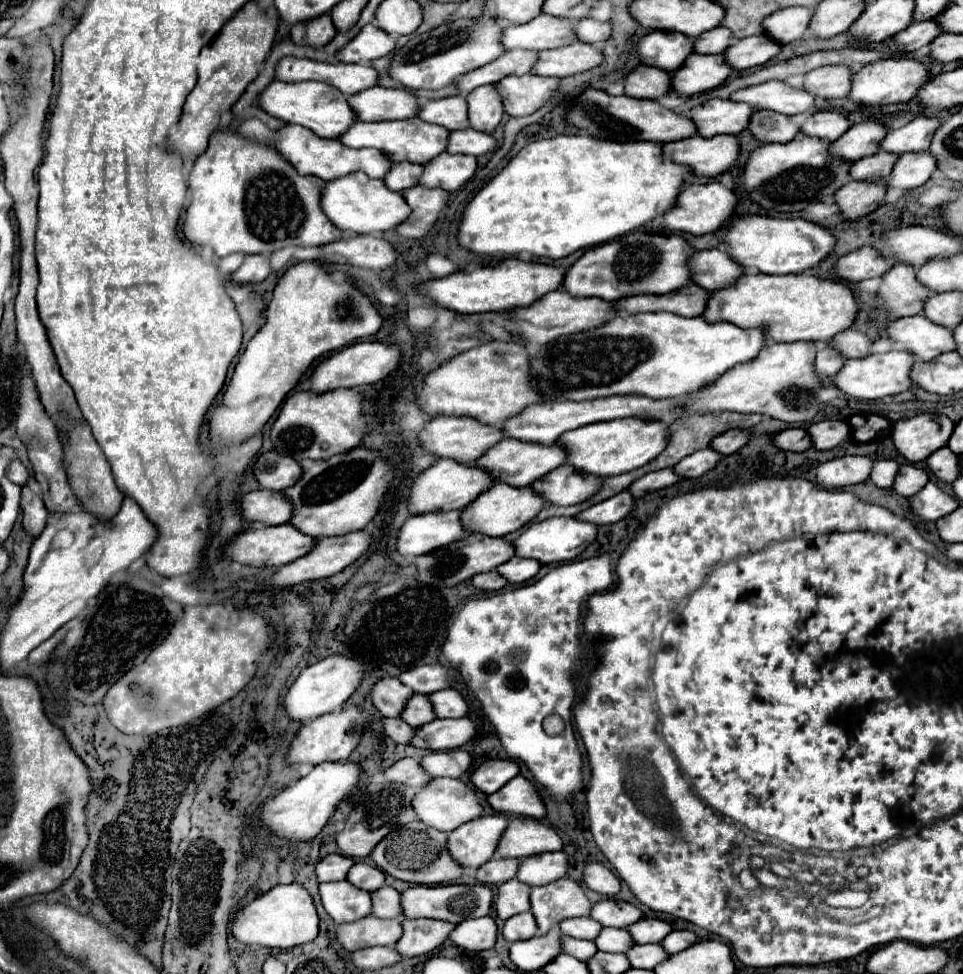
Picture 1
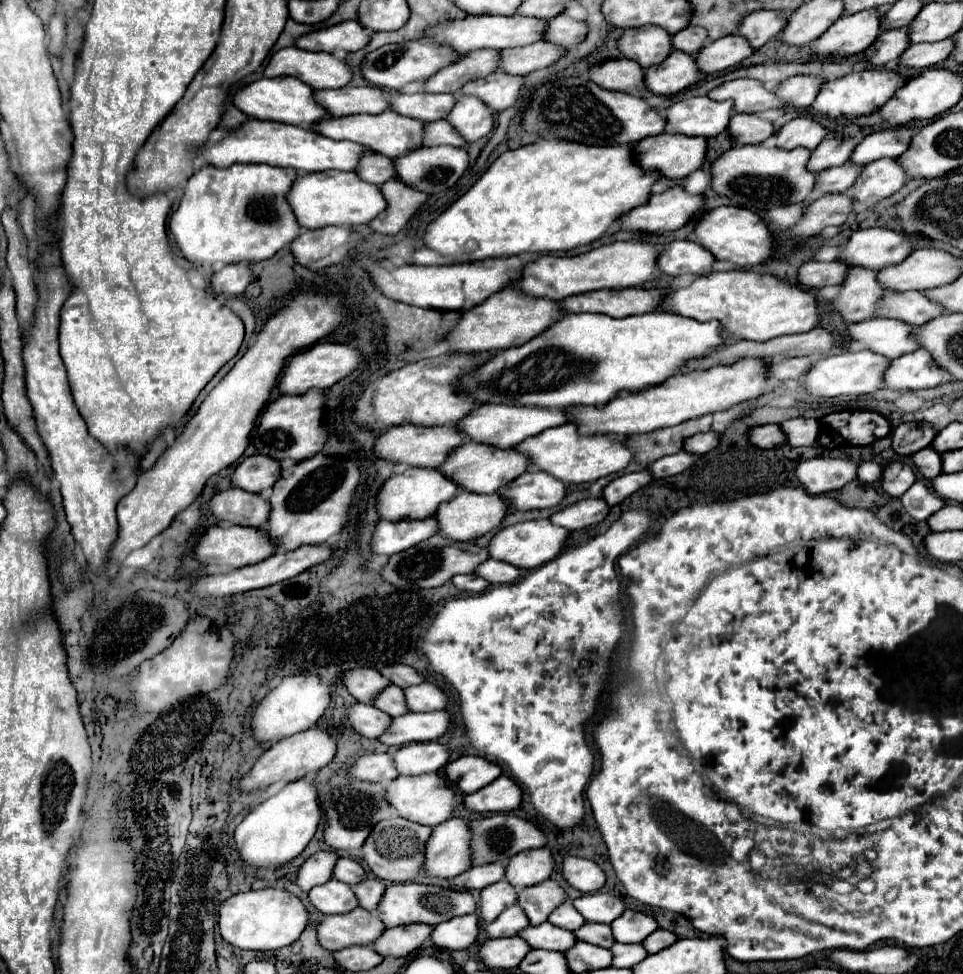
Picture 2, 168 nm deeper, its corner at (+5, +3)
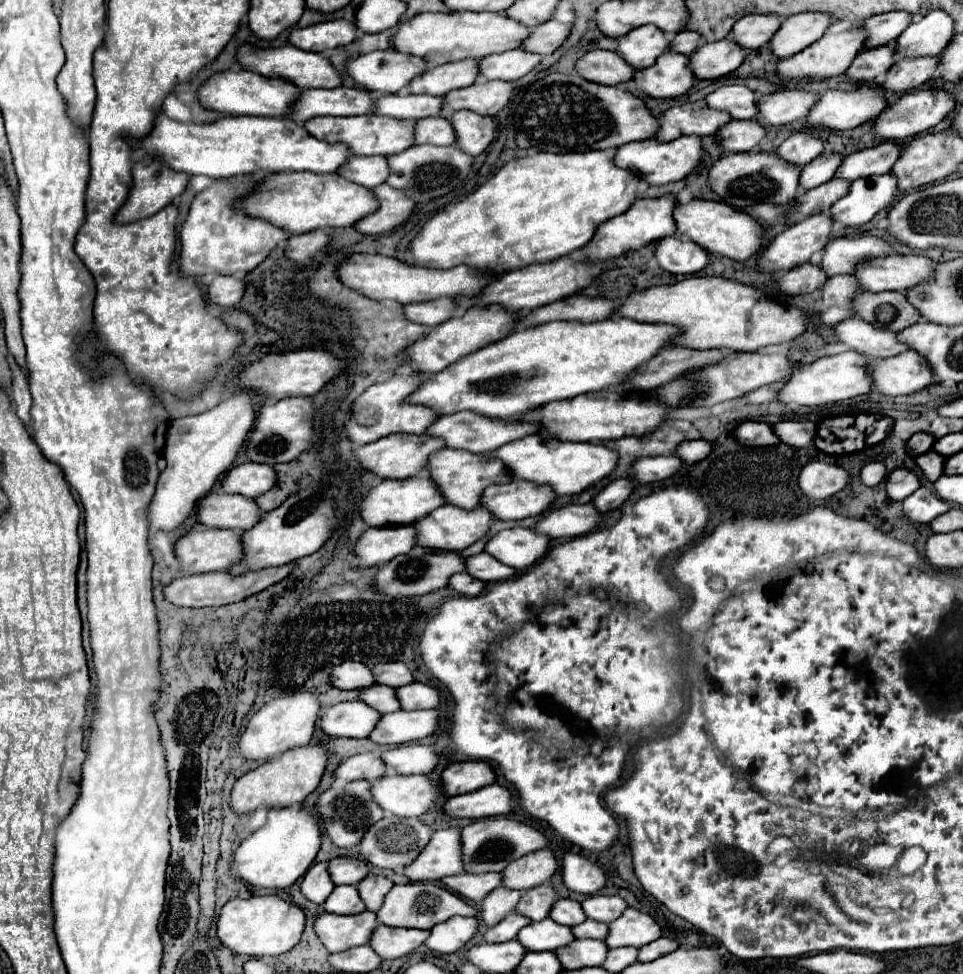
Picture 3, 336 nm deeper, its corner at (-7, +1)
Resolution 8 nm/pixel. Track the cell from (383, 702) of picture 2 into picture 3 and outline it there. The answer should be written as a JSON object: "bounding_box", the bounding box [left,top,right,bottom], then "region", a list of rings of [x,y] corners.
{"bounding_box":[360,684,402,714],"region":[[[374,684],[372,688],[362,690],[360,700],[364,700],[368,706],[378,710],[380,714],[390,714],[396,710],[402,710],[400,700],[396,700],[396,688],[392,688],[392,686]]]}

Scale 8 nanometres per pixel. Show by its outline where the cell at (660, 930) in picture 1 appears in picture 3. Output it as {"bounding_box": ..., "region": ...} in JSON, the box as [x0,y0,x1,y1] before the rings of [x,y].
{"bounding_box":[606,908,662,948],"region":[[[626,908],[626,912],[618,920],[610,922],[608,928],[610,928],[606,938],[608,948],[620,946],[642,948],[644,944],[650,944],[662,936],[662,930],[654,922],[654,918],[636,908]]]}

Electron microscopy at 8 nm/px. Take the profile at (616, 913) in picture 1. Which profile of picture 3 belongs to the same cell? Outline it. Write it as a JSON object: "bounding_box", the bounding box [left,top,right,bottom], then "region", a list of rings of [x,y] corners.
{"bounding_box":[582,894,628,922],"region":[[[596,894],[590,896],[582,902],[582,908],[586,912],[588,918],[598,920],[598,922],[612,922],[616,918],[620,918],[624,914],[624,910],[628,908],[626,900],[620,896],[604,896],[604,894]]]}

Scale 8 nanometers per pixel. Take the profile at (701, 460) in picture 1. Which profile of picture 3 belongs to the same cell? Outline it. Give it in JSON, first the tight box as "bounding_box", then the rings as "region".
{"bounding_box":[630,454,684,484],"region":[[[676,454],[674,456],[642,458],[642,460],[636,460],[636,464],[630,472],[630,478],[634,482],[640,482],[640,484],[660,482],[660,480],[666,480],[666,478],[674,476],[682,466],[684,466],[684,462]]]}

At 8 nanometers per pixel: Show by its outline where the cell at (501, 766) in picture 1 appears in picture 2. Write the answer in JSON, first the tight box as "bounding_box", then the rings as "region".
{"bounding_box":[446,756,500,792],"region":[[[460,756],[454,762],[446,764],[446,776],[464,792],[474,792],[500,776],[500,768],[494,762],[488,762],[480,756]]]}

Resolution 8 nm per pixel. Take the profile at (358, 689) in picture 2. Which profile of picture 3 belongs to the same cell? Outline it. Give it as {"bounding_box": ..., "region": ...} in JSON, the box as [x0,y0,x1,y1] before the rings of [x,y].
{"bounding_box":[330,662,376,690],"region":[[[344,662],[334,666],[330,682],[340,690],[364,690],[376,684],[372,670],[360,662]]]}

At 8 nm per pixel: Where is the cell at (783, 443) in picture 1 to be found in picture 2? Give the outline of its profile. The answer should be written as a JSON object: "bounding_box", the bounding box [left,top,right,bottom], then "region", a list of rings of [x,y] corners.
{"bounding_box":[748,424,786,448],"region":[[[778,424],[754,426],[754,428],[748,430],[748,438],[758,448],[776,448],[776,446],[786,444],[786,438],[784,438],[784,434],[782,434]]]}

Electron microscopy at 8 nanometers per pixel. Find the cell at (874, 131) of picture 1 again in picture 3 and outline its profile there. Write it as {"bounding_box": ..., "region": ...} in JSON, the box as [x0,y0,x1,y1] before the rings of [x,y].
{"bounding_box":[800,154,844,190],"region":[[[822,154],[816,160],[808,162],[800,174],[800,188],[810,190],[834,178],[838,164],[844,160],[842,154]]]}

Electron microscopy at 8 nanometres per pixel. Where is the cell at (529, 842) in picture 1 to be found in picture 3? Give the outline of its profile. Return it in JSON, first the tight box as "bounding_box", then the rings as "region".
{"bounding_box":[462,818,548,874],"region":[[[482,818],[462,828],[462,852],[466,872],[482,874],[482,872],[502,872],[512,860],[526,856],[528,852],[536,852],[546,848],[548,840],[536,828],[512,820],[512,818]]]}

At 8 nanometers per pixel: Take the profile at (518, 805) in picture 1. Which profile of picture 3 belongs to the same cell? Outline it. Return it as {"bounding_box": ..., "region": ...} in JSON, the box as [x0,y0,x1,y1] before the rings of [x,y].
{"bounding_box":[444,784,512,818],"region":[[[490,784],[476,792],[460,794],[444,804],[446,812],[456,818],[488,818],[512,812],[512,792],[506,786]]]}

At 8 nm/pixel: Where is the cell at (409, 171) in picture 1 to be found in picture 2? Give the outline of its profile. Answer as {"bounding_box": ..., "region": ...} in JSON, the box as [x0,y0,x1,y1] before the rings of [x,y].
{"bounding_box":[356,152,396,186],"region":[[[364,152],[362,154],[358,168],[356,168],[356,174],[364,182],[370,182],[376,186],[396,178],[396,172],[392,170],[392,160],[384,158],[382,154],[376,154],[376,152]]]}

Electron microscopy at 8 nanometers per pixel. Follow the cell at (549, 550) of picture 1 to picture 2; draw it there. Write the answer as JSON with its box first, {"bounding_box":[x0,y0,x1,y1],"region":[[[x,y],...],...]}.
{"bounding_box":[488,520,568,570],"region":[[[532,520],[532,522],[522,522],[522,524],[514,524],[514,526],[506,526],[502,528],[488,544],[488,554],[494,560],[504,560],[512,566],[524,568],[524,570],[532,570],[542,566],[544,562],[550,562],[564,546],[568,538],[568,532],[560,526],[552,526],[550,520]]]}

